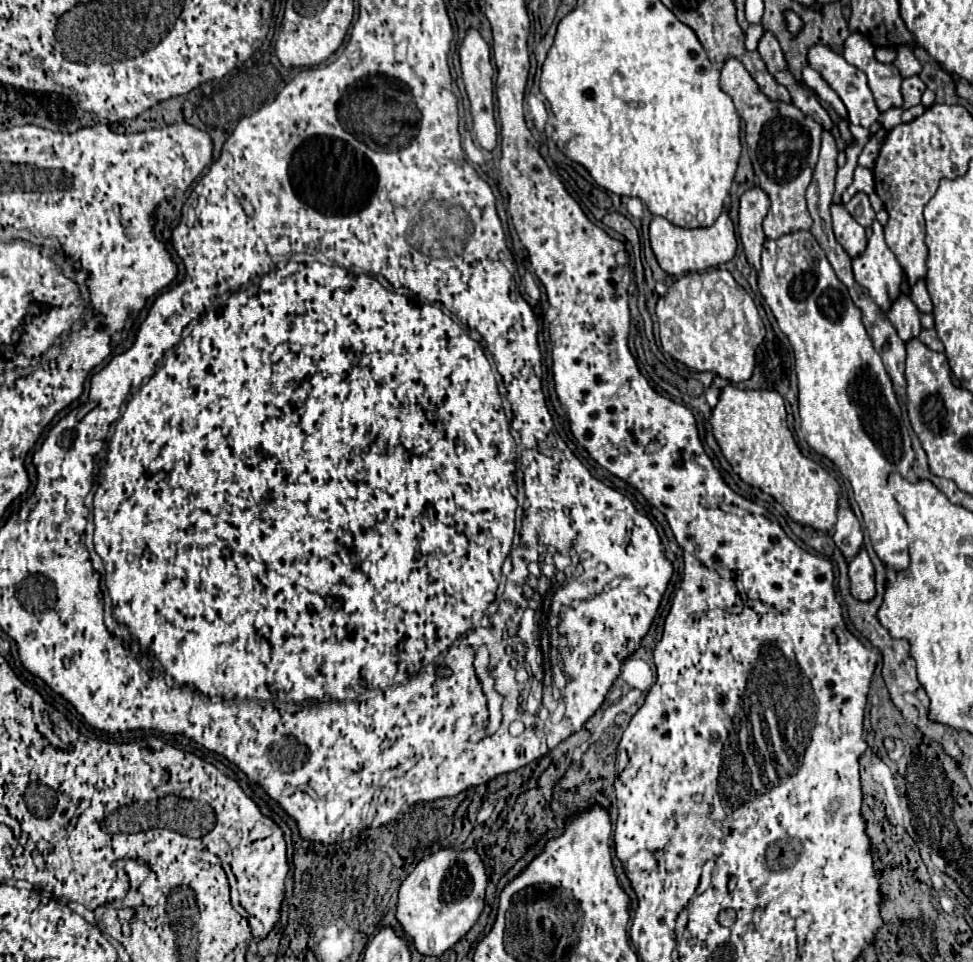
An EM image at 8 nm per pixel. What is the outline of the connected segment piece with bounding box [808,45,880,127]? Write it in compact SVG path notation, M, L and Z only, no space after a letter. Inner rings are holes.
M816 45L816 47L812 47L812 49L808 51L808 63L810 63L812 69L818 69L818 71L820 71L820 75L828 81L828 85L830 85L830 87L838 93L838 97L844 101L844 105L848 107L848 119L850 119L850 123L870 127L870 125L880 117L880 111L878 111L878 107L876 107L876 103L874 103L874 97L872 97L872 91L870 91L868 83L866 83L866 75L864 75L860 69L852 67L842 55L834 53L834 51L828 49L828 47Z

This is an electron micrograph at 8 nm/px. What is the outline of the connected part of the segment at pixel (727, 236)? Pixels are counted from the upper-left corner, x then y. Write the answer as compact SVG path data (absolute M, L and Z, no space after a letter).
M722 213L712 227L698 229L682 229L664 217L654 217L650 223L650 247L658 259L658 265L668 275L684 275L690 271L704 271L728 263L736 253L736 235L728 213Z

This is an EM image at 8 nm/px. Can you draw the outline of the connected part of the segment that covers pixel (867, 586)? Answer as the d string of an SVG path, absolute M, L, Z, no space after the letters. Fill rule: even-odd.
M864 549L848 563L848 575L852 583L852 595L858 601L872 601L876 595L876 585L874 585L874 567Z

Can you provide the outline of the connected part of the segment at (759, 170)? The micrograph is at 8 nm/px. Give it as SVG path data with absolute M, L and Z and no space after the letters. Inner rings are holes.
M730 57L720 73L720 87L728 93L736 105L736 111L746 121L746 143L748 155L758 177L758 185L770 197L770 209L764 219L764 233L768 239L778 239L780 235L810 229L812 219L806 209L806 187L810 185L814 165L820 151L822 127L812 117L804 115L798 107L784 101L768 99L746 67Z

